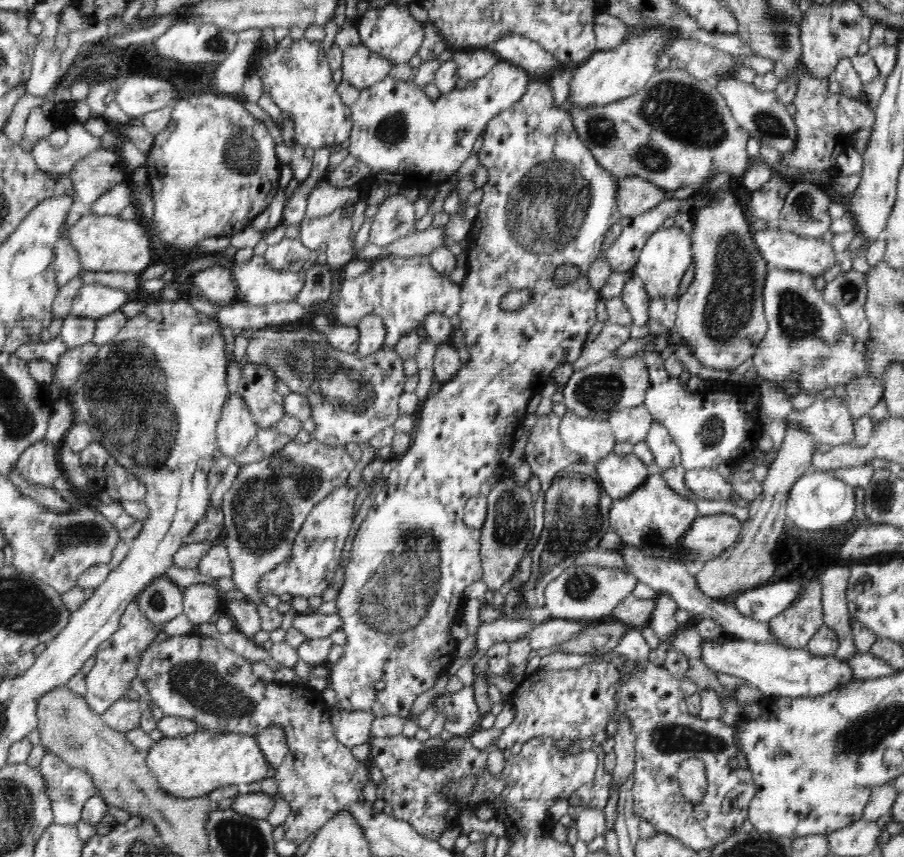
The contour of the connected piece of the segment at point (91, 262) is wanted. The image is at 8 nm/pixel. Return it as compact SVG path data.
M90 212L68 230L68 239L72 240L80 255L80 266L86 271L140 273L157 262L152 241L136 220L122 220L120 216L98 217Z

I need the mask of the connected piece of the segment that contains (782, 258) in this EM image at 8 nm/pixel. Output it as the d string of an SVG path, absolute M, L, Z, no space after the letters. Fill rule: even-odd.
M770 226L765 230L752 229L752 239L766 260L767 268L781 268L807 273L812 278L822 276L826 270L836 264L836 252L832 249L830 242L822 239L803 237L790 231L780 230Z

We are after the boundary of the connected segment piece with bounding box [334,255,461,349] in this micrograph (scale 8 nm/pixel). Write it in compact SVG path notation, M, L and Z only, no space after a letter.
M418 255L411 257L384 257L373 260L368 272L356 276L356 278L346 277L339 290L339 299L334 308L335 324L356 327L364 315L372 314L384 319L386 327L386 338L384 347L394 349L400 338L410 331L416 331L418 324L423 326L424 317L431 312L440 312L447 317L456 316L461 304L461 285L452 282L451 277L444 272L436 272L429 261L429 255Z

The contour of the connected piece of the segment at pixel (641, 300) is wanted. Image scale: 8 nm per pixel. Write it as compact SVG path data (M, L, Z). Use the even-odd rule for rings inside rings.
M632 271L632 276L628 278L628 282L624 284L620 297L622 297L626 308L632 315L633 324L646 327L648 320L652 319L651 316L647 314L648 304L652 298L648 296L645 284L634 271Z

